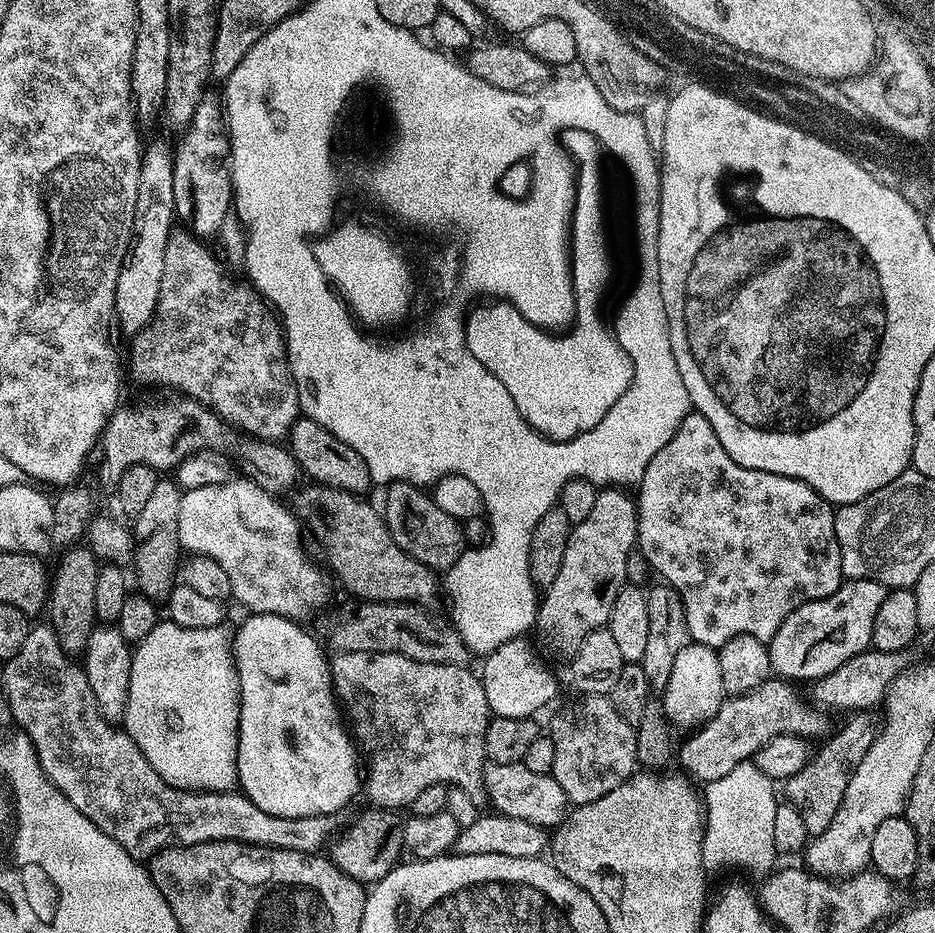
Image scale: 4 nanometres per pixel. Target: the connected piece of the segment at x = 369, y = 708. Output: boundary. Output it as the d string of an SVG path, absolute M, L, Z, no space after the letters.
M336 652L331 657L330 667L332 670L332 688L336 691L337 701L342 705L343 715L346 717L347 723L350 725L351 735L354 737L355 743L362 746L368 751L368 776L366 772L366 792L368 788L368 796L373 800L375 807L380 810L401 810L407 809L427 787L434 786L438 783L436 776L436 760L440 760L440 768L444 772L448 772L448 776L452 779L451 783L455 787L466 790L466 794L470 794L470 802L474 802L474 806L478 810L484 810L489 807L488 791L484 785L484 766L485 761L482 757L485 755L484 739L486 738L486 730L488 729L488 721L490 719L490 711L487 704L486 690L481 684L481 677L471 672L468 666L464 664L435 664L434 662L414 662L410 658L406 658L402 654L390 654L389 652Z

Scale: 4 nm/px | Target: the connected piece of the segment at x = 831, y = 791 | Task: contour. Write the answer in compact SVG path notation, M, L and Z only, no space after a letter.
M860 710L849 715L852 717L845 722L844 729L837 736L829 735L823 741L825 744L817 752L815 749L811 753L808 764L802 766L802 770L798 770L798 774L794 774L786 782L787 803L793 804L802 814L809 837L822 834L822 830L826 830L826 826L830 826L830 822L834 820L834 814L838 812L838 806L842 804L842 798L846 794L848 777L854 774L858 762L866 758L866 750L870 750L876 737L878 720L872 715L873 713L868 710Z

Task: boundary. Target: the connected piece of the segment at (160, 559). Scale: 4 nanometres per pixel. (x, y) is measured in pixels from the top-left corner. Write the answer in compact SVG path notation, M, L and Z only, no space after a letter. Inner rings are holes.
M157 479L156 485L154 486L154 494L146 501L146 506L142 506L142 510L138 510L138 514L135 516L133 523L136 525L131 525L130 528L131 534L135 539L135 552L132 556L131 563L131 567L133 569L136 568L136 580L134 576L135 587L136 584L140 587L137 588L139 595L157 602L167 602L172 593L172 589L178 583L178 569L182 563L182 549L180 539L178 538L178 506L180 505L181 495L182 490L177 487L175 479Z

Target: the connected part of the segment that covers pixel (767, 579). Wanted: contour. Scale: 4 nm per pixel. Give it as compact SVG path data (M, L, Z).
M698 411L689 412L682 426L678 426L674 438L670 438L670 442L666 442L666 446L662 446L662 450L658 450L654 458L650 458L646 466L646 474L640 479L638 491L640 491L640 496L638 495L636 500L638 552L644 555L645 562L660 575L657 577L663 583L671 584L672 589L682 598L689 637L695 643L705 644L710 650L720 649L723 644L730 642L730 638L738 634L750 634L765 642L772 640L778 626L786 622L786 618L794 609L806 602L814 602L834 594L834 590L838 590L846 579L842 570L842 554L838 546L838 538L834 534L836 514L833 505L823 500L806 482L782 474L770 474L766 470L738 466L738 462L734 462L734 458L730 458L730 454L722 450L722 442L718 442L718 434L714 434L710 422L706 422L706 418L702 418L702 414Z

